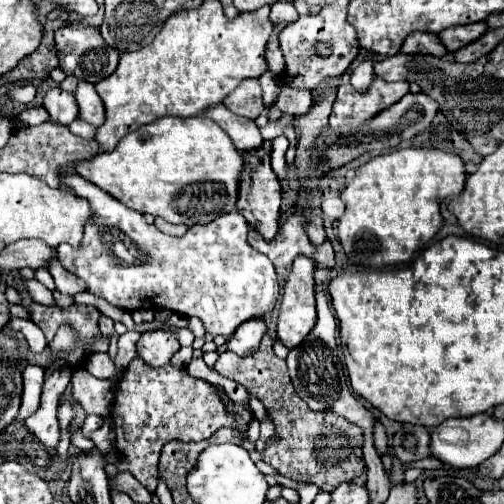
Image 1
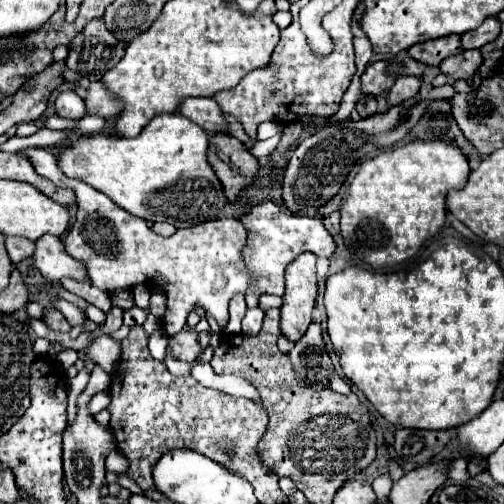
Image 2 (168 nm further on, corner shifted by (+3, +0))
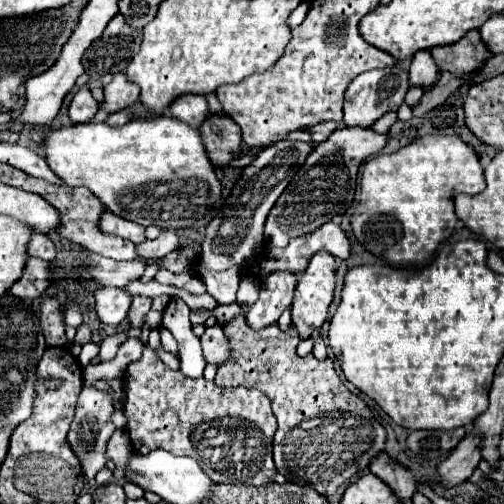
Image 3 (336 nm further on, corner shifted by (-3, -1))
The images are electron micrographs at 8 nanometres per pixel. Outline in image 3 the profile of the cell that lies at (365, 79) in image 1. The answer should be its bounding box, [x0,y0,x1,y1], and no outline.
[372,113,396,133]

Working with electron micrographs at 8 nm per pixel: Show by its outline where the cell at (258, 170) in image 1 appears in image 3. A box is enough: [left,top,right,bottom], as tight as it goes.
[200,115,240,167]

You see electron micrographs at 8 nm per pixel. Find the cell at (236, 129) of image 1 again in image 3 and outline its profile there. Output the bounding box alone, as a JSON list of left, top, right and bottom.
[170,95,210,129]

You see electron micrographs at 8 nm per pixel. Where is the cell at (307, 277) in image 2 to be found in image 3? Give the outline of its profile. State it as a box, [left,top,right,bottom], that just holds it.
[290,251,336,339]

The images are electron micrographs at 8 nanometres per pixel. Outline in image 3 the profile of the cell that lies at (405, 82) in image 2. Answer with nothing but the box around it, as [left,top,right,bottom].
[410,51,440,87]

